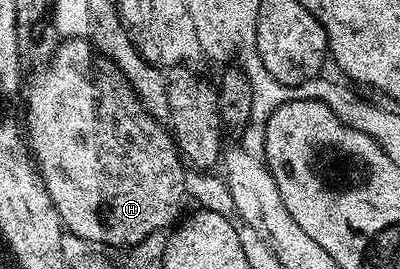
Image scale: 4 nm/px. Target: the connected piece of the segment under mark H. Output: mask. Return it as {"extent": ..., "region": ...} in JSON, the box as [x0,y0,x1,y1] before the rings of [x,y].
{"extent":[25,38,189,248],"region":[[[68,38],[60,43],[60,46],[55,50],[55,55],[48,60],[47,66],[41,67],[32,76],[31,83],[27,86],[25,138],[29,143],[30,153],[33,155],[33,161],[39,171],[39,177],[43,180],[43,187],[49,192],[49,196],[59,213],[59,218],[70,233],[90,242],[97,242],[102,247],[130,248],[136,246],[138,242],[145,240],[145,236],[166,231],[184,213],[183,197],[186,199],[189,194],[188,171],[185,169],[185,163],[179,150],[175,147],[175,140],[171,136],[170,129],[143,107],[141,100],[135,95],[134,88],[117,68],[117,64],[110,62],[104,54],[99,53],[95,47],[80,38]]]}

